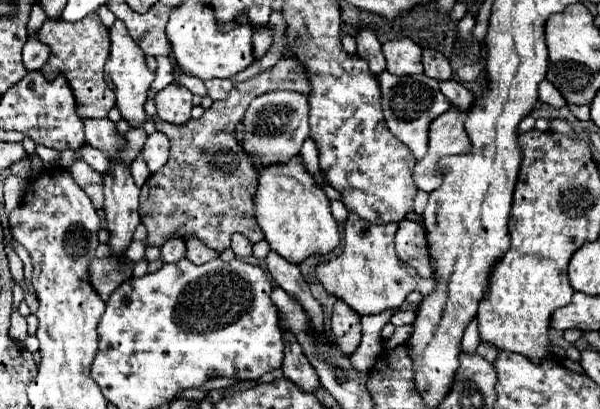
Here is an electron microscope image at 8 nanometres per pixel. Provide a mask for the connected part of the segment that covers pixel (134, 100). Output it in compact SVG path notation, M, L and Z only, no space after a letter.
M116 21L112 25L110 43L112 43L112 49L110 49L110 57L106 61L106 67L104 67L104 81L116 93L116 107L118 107L122 119L126 119L130 127L140 127L146 121L144 103L146 103L148 89L150 89L156 73L148 69L144 53L140 51L140 47L136 47L136 43L132 43L128 29L124 27L122 21Z

